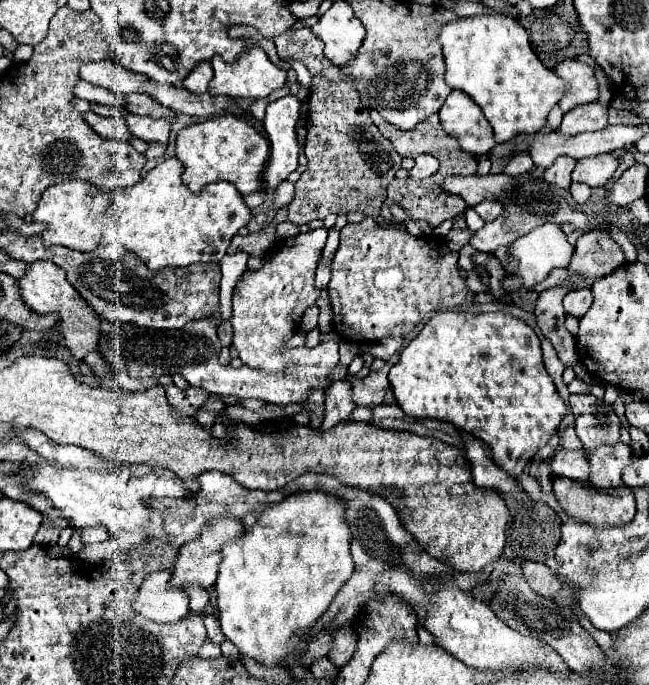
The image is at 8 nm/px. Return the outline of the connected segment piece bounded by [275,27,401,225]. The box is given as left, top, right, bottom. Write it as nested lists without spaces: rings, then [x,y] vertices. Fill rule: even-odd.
[[[311,27],[285,31],[283,35],[275,39],[275,47],[277,47],[279,59],[283,61],[297,59],[305,63],[313,75],[313,89],[309,95],[311,111],[307,115],[307,141],[305,141],[307,171],[295,183],[295,197],[289,203],[289,221],[303,225],[313,219],[325,219],[329,213],[351,213],[351,211],[361,211],[377,219],[381,213],[381,205],[387,199],[387,185],[395,179],[397,169],[401,169],[399,153],[393,149],[391,141],[379,133],[377,125],[369,117],[369,109],[361,105],[359,93],[353,85],[353,77],[343,73],[323,55],[321,39],[315,37]]]

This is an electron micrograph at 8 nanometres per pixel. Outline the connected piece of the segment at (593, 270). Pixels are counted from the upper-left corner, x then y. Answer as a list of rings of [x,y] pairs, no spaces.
[[[589,231],[577,239],[575,253],[567,271],[579,275],[583,281],[595,281],[613,273],[625,263],[621,247],[605,231]]]

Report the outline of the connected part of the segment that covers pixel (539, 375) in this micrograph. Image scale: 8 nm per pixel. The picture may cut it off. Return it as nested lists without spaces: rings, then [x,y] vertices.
[[[435,313],[421,333],[401,351],[399,363],[389,371],[389,383],[397,405],[407,415],[449,421],[459,431],[485,441],[493,451],[495,463],[511,477],[525,471],[525,465],[549,443],[561,419],[567,415],[567,407],[545,371],[539,337],[525,321],[505,313]]]

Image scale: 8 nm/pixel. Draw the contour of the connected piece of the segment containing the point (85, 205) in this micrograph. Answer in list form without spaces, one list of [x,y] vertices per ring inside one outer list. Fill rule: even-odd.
[[[65,181],[45,189],[39,207],[33,213],[33,221],[47,223],[47,231],[41,235],[45,245],[65,245],[75,251],[93,251],[101,241],[101,215],[107,211],[109,203],[111,195],[101,193],[95,185],[89,185],[87,181]]]

